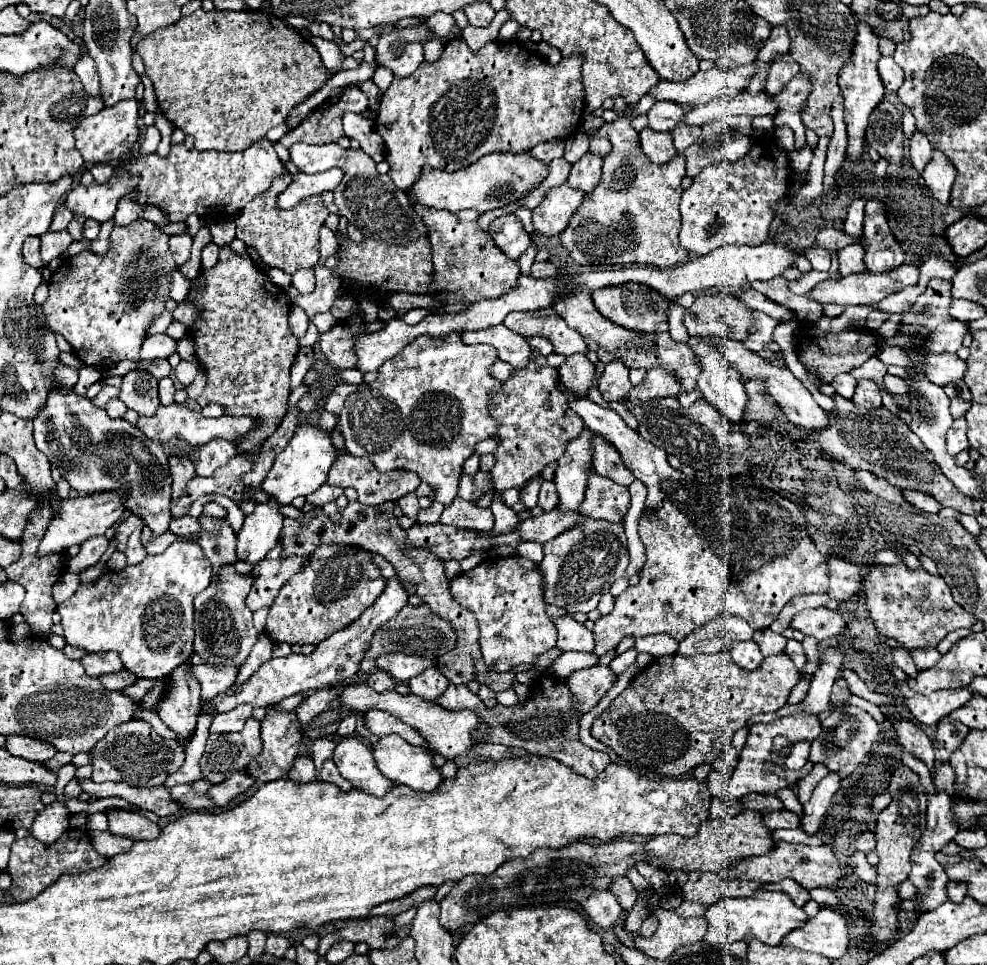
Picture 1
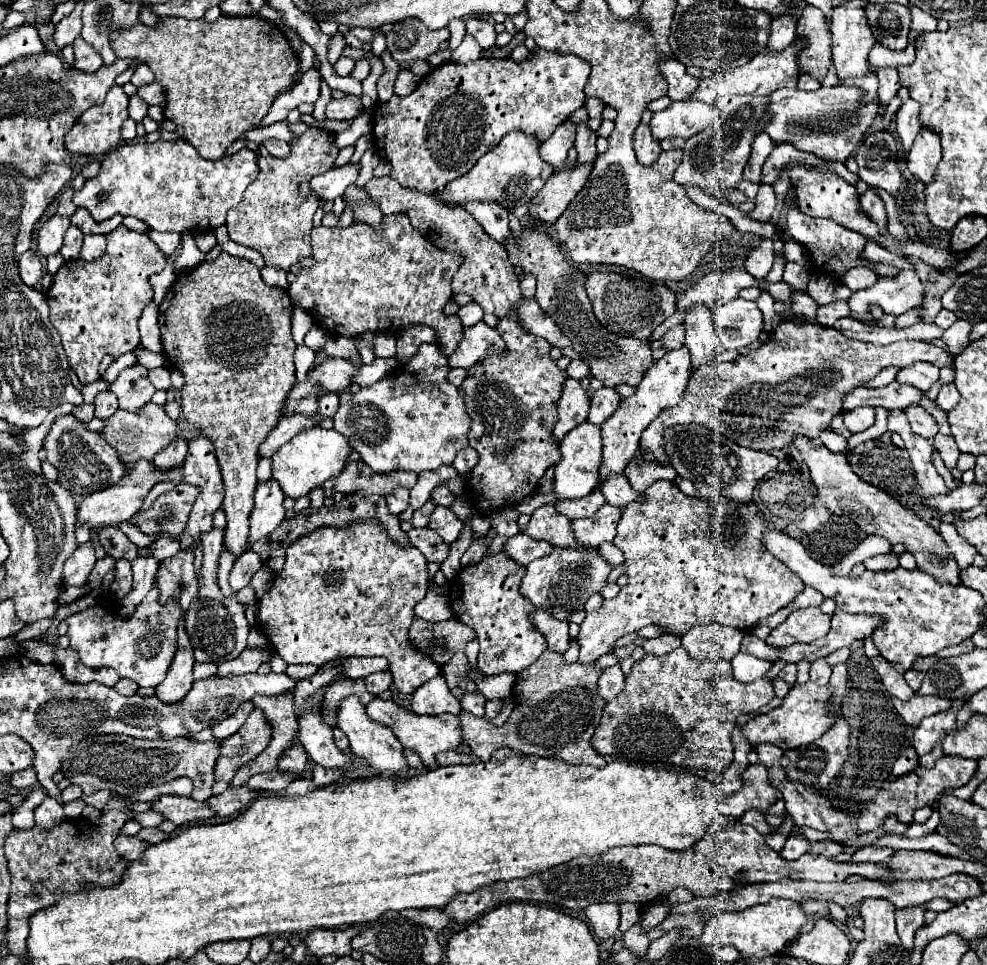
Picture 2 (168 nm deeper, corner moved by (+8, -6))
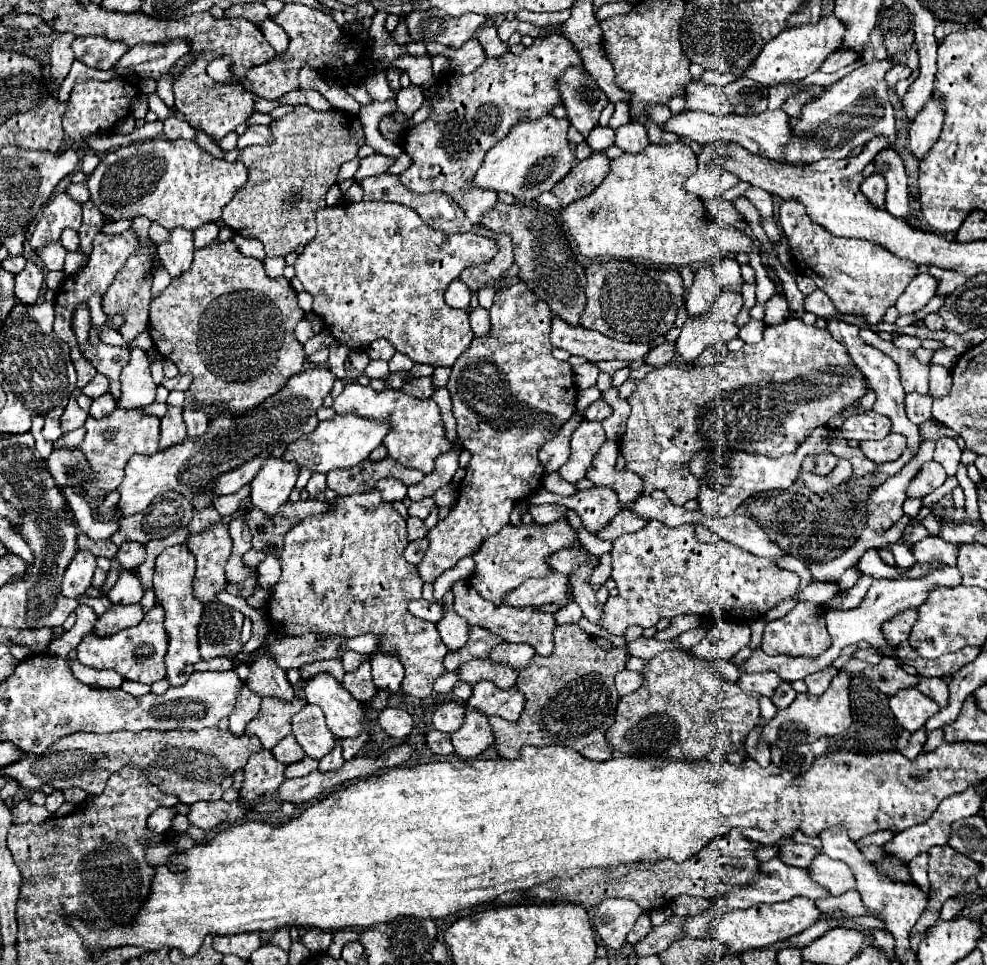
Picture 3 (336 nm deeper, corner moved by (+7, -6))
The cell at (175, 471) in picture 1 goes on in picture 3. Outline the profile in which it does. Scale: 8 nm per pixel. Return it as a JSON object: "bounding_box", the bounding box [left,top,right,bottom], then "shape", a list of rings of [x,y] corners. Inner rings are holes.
{"bounding_box":[160,407,186,449],"shape":[[[170,407],[166,415],[160,419],[160,449],[170,447],[172,443],[180,443],[186,439],[186,425],[182,421],[182,409],[180,407]]]}

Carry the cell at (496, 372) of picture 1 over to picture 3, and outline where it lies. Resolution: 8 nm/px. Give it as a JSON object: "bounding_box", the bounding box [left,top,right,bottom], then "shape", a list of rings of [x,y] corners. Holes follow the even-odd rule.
{"bounding_box":[402,376,434,399],"shape":[[[431,376],[421,377],[419,379],[407,382],[402,387],[402,390],[405,393],[420,399],[430,398],[434,393],[434,389],[432,387],[432,378]]]}

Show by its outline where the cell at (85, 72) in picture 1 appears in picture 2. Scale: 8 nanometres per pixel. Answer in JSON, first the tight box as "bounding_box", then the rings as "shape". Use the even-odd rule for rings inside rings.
{"bounding_box":[73,37,103,73],"shape":[[[81,37],[73,41],[73,47],[75,47],[75,65],[73,67],[77,71],[95,73],[103,65],[97,51],[93,51],[93,47],[89,47]]]}

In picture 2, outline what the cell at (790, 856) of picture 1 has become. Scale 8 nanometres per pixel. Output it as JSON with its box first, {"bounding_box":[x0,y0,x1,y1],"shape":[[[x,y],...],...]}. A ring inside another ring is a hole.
{"bounding_box":[851,847,895,863],"shape":[[[861,847],[857,849],[857,853],[851,857],[851,861],[855,863],[865,863],[865,861],[871,861],[871,863],[881,863],[885,857],[891,857],[895,851],[891,849],[875,849],[875,847]]]}

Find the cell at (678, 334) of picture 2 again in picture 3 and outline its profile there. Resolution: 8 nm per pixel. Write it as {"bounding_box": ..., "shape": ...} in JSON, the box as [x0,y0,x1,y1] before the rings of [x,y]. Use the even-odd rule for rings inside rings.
{"bounding_box":[644,343,674,367],"shape":[[[662,343],[662,345],[658,345],[656,349],[652,349],[650,355],[648,355],[644,361],[646,361],[648,365],[652,365],[652,367],[660,367],[660,365],[670,363],[672,357],[674,357],[674,345],[672,345],[672,343]]]}

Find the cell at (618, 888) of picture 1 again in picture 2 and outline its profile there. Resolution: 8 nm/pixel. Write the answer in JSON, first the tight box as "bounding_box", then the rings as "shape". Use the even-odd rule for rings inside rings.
{"bounding_box":[619,903,641,933],"shape":[[[619,903],[619,909],[621,909],[621,925],[619,925],[619,931],[625,933],[641,917],[641,907],[639,905],[633,905],[633,903]]]}

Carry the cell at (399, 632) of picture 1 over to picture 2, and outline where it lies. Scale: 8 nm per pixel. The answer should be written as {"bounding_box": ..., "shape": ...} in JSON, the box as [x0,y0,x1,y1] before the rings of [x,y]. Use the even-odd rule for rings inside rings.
{"bounding_box":[409,617,475,665],"shape":[[[415,617],[409,627],[409,643],[439,665],[449,661],[453,653],[463,651],[467,641],[473,637],[475,631],[457,619],[425,621]]]}

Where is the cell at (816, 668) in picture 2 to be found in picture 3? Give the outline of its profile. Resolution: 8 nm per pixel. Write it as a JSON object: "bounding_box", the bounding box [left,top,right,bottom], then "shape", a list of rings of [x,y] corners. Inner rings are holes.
{"bounding_box":[804,667,838,695],"shape":[[[826,667],[822,673],[808,675],[804,679],[808,692],[813,695],[822,695],[824,691],[828,689],[836,673],[838,673],[838,669],[836,669],[836,667]]]}

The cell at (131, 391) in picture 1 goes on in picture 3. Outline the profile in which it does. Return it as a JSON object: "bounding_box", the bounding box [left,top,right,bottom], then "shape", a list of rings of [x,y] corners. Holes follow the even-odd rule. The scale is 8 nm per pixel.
{"bounding_box":[118,349,156,409],"shape":[[[130,349],[130,361],[122,369],[122,399],[118,401],[120,409],[146,407],[154,401],[156,383],[150,375],[150,361],[142,349]]]}

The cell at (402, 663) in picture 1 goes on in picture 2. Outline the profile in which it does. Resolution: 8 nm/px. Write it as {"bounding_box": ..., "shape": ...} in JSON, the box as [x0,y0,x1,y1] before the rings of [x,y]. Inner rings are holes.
{"bounding_box":[345,657,389,679],"shape":[[[365,657],[365,659],[347,659],[345,675],[351,679],[365,679],[371,673],[389,671],[389,661],[385,657]]]}

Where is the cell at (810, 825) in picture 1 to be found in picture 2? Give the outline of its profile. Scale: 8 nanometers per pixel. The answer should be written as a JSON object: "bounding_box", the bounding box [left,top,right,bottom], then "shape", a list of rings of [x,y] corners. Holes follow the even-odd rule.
{"bounding_box":[781,827,811,859],"shape":[[[797,827],[797,833],[789,835],[789,839],[787,839],[787,843],[785,843],[783,851],[781,851],[781,855],[785,855],[787,859],[797,859],[797,857],[801,857],[803,853],[807,853],[809,847],[811,847],[811,843],[805,839],[805,835],[799,833],[801,829],[803,829],[803,827]]]}

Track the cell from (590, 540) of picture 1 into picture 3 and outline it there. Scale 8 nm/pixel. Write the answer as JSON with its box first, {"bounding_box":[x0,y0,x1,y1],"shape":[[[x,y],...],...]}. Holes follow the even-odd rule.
{"bounding_box":[502,571,572,607],"shape":[[[550,571],[550,575],[542,579],[526,579],[514,591],[506,593],[506,597],[502,599],[502,603],[510,607],[538,607],[546,603],[568,605],[570,601],[572,597],[568,595],[568,577],[560,575],[558,571]]]}

